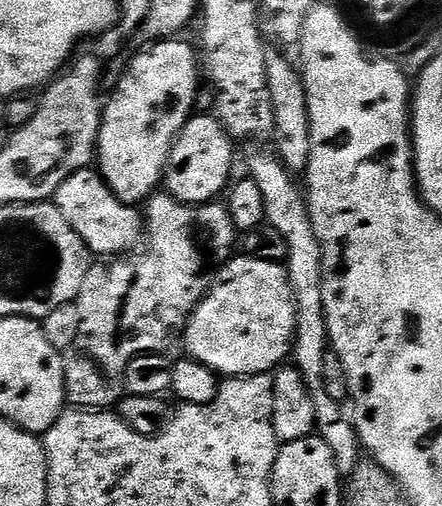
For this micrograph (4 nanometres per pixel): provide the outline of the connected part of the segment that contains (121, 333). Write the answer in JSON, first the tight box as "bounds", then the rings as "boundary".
{"bounds":[64,192,239,412],"boundary":[[[157,192],[148,199],[147,205],[143,210],[143,237],[138,241],[132,250],[114,257],[106,266],[90,265],[87,272],[87,280],[83,280],[83,288],[79,292],[76,303],[79,308],[79,336],[75,336],[75,344],[71,344],[69,350],[64,351],[65,359],[65,396],[68,405],[73,408],[88,408],[93,412],[104,411],[104,406],[109,408],[116,407],[117,403],[125,397],[127,391],[125,389],[125,369],[127,364],[131,364],[131,360],[135,360],[139,354],[155,354],[162,349],[161,345],[172,336],[173,333],[184,331],[189,318],[193,315],[193,309],[205,299],[205,295],[209,293],[211,285],[210,279],[205,279],[201,273],[204,270],[210,272],[216,271],[225,265],[230,258],[234,257],[235,250],[233,245],[239,242],[239,231],[234,226],[231,216],[229,215],[228,205],[222,204],[220,201],[214,200],[205,203],[203,206],[187,206],[183,202],[177,202],[168,192]]]}

